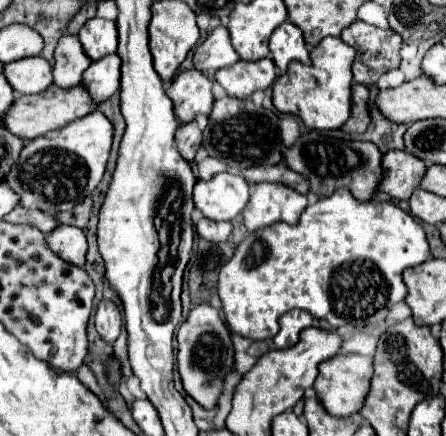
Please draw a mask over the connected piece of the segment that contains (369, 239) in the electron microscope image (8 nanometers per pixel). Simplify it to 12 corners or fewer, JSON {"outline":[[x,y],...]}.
{"outline":[[347,188],[253,232],[219,272],[231,334],[301,308],[375,326],[421,224]]}

